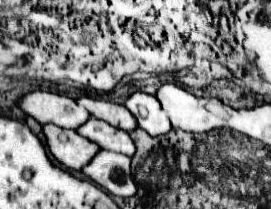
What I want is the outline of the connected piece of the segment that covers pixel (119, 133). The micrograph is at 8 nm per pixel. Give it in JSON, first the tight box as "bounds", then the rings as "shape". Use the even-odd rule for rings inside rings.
{"bounds":[77,117,135,157],"shape":[[[91,117],[85,125],[81,125],[77,129],[77,133],[81,133],[83,137],[95,141],[101,149],[117,151],[117,153],[123,153],[127,157],[135,155],[135,143],[133,143],[133,139],[127,131],[111,127],[105,121],[97,121],[95,117]]]}

